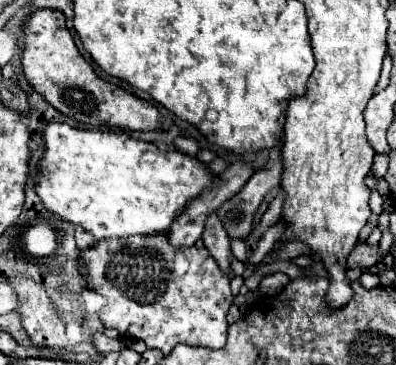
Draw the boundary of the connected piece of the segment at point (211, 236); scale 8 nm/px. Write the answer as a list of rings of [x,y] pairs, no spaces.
[[[215,213],[209,215],[209,225],[205,225],[205,233],[203,233],[203,243],[205,243],[207,251],[211,253],[211,257],[217,261],[219,269],[225,271],[227,275],[231,275],[233,269],[231,269],[229,237]]]

